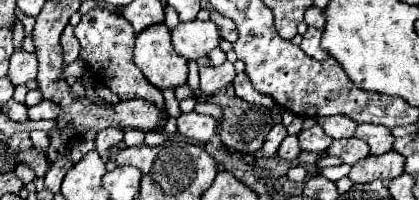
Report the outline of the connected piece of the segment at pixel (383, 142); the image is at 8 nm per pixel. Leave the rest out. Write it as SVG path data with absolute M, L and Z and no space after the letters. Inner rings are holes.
M361 123L355 129L355 137L363 139L369 145L369 151L373 155L383 155L387 151L391 151L391 145L395 141L395 137L391 135L391 131L383 125L369 125L369 123Z

